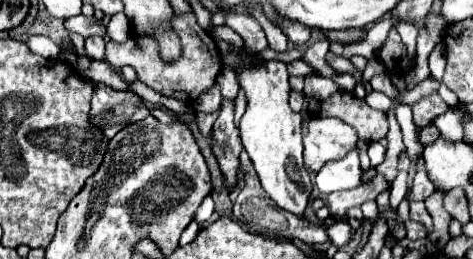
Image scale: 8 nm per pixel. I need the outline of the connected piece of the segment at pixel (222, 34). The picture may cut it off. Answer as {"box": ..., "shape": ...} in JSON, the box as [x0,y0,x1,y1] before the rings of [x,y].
{"box":[212,25,243,49],"shape":[[[227,25],[213,27],[212,37],[215,40],[224,40],[231,45],[235,45],[237,49],[240,49],[241,47],[243,47],[242,38]]]}

